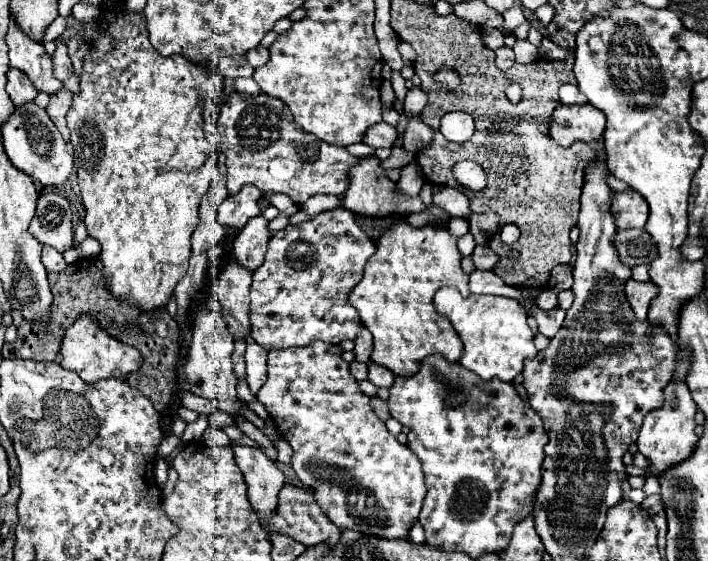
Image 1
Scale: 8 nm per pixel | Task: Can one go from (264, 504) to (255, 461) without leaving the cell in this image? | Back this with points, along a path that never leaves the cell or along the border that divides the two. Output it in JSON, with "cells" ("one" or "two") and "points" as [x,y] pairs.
{"cells":"one","points":[[270,490]]}

